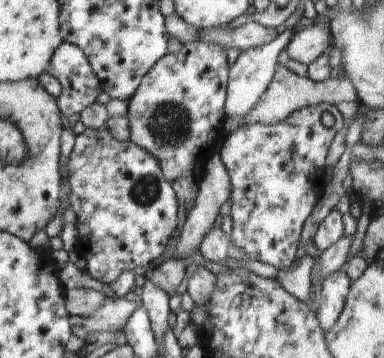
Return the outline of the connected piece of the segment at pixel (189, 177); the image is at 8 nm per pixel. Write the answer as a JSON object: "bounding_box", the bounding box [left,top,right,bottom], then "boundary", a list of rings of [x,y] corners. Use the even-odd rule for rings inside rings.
{"bounding_box":[127,41,229,276],"boundary":[[[194,41],[186,43],[177,53],[167,53],[142,77],[136,92],[129,98],[127,103],[127,117],[130,125],[130,138],[134,144],[149,152],[159,164],[164,178],[172,185],[180,204],[178,214],[178,228],[166,244],[166,250],[162,256],[150,263],[148,267],[138,267],[133,270],[136,276],[144,276],[151,268],[157,267],[166,260],[166,253],[171,244],[182,232],[186,221],[186,210],[190,210],[190,203],[196,198],[197,184],[201,181],[205,164],[210,156],[216,155],[220,141],[226,140],[228,133],[225,132],[225,100],[227,95],[227,80],[229,77],[228,60],[226,49],[220,45],[206,41]]]}

